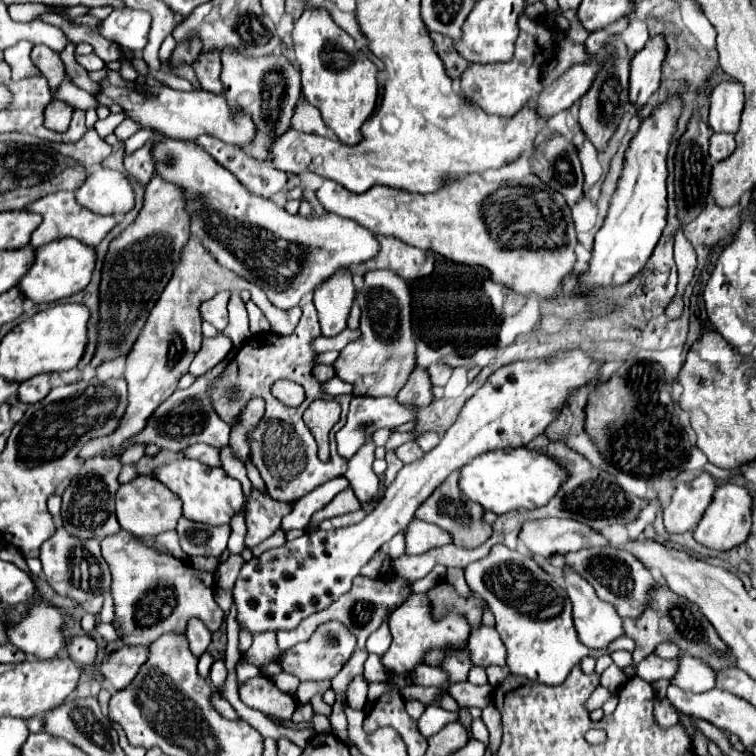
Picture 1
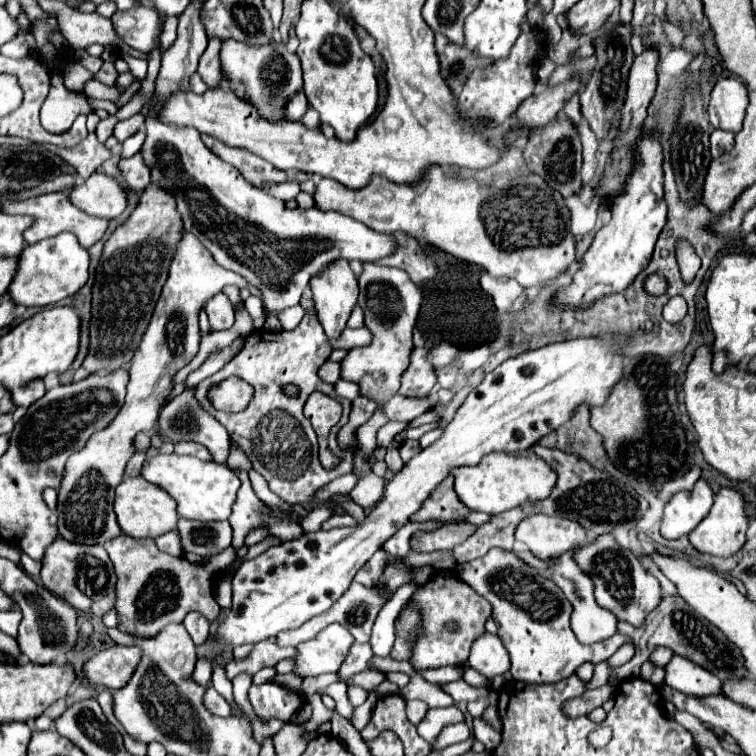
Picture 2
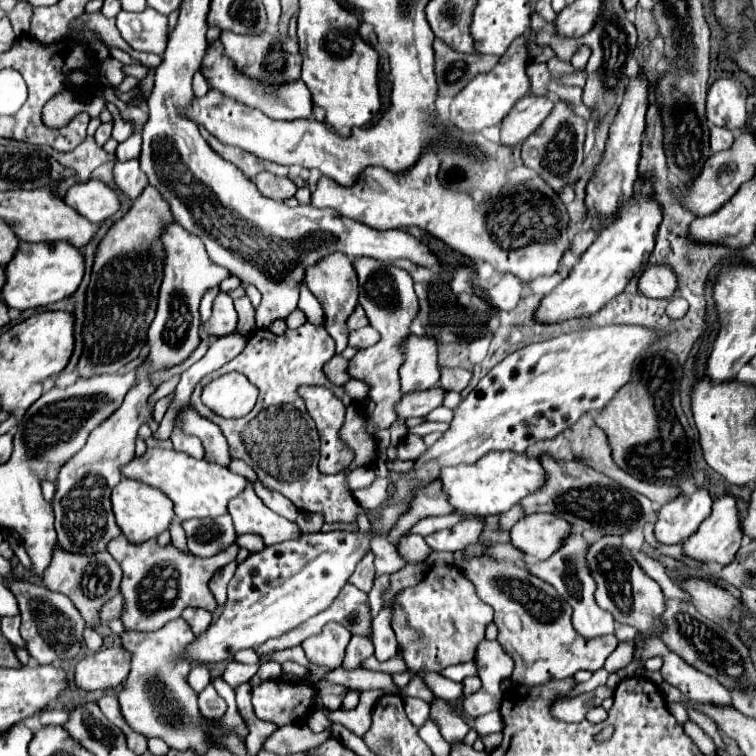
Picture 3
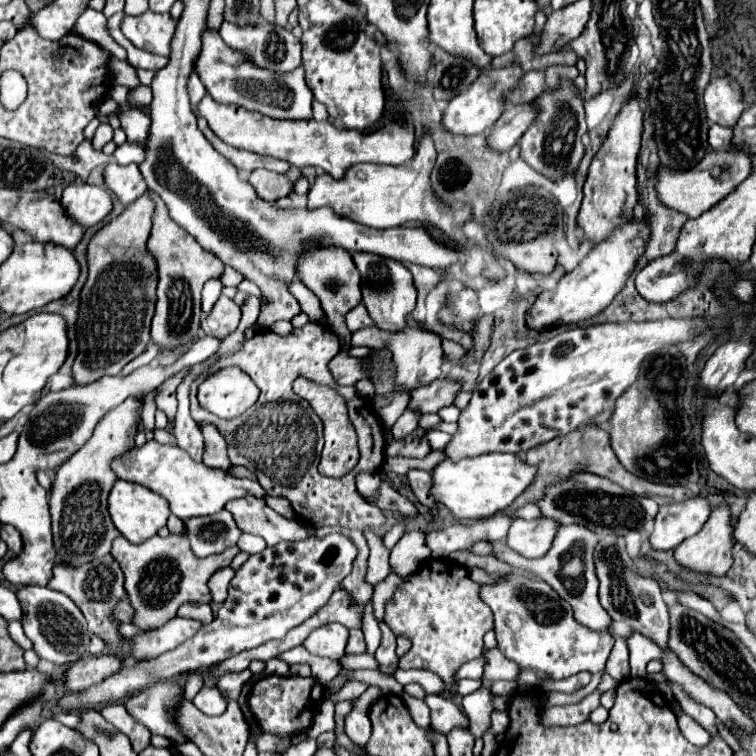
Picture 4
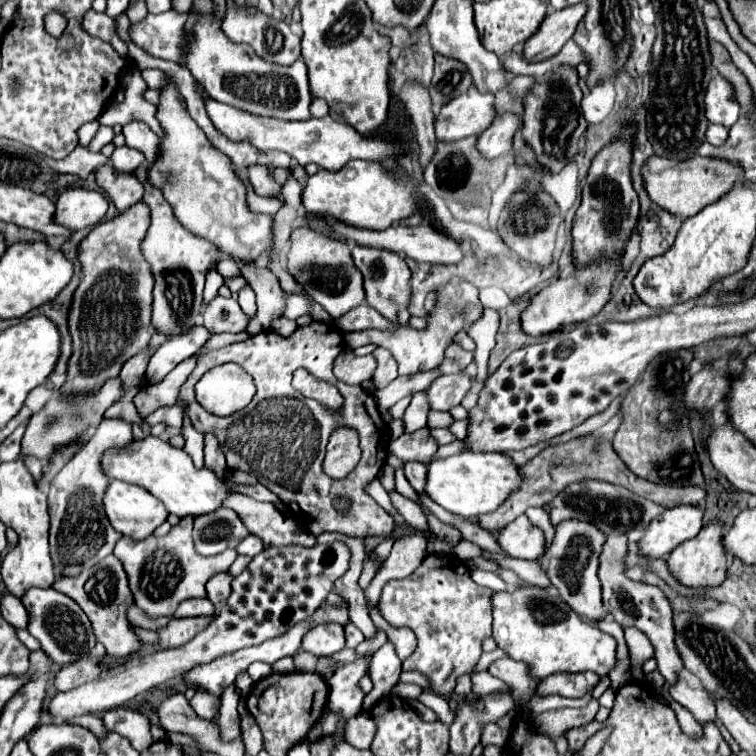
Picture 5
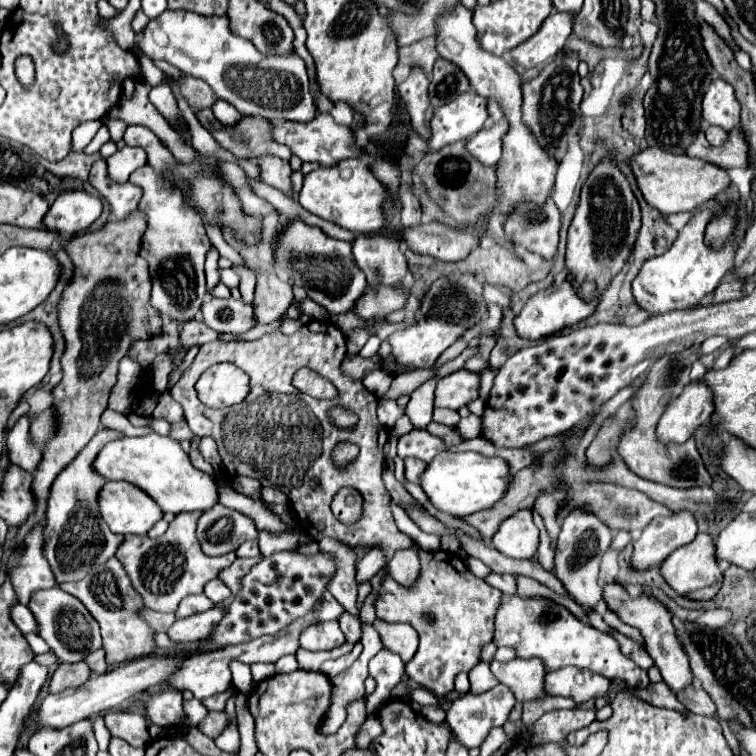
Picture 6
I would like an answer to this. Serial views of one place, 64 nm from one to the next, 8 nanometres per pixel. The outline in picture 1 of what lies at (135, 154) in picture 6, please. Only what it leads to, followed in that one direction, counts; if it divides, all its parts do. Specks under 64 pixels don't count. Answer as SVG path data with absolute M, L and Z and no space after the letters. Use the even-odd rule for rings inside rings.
M140 128L134 136L130 136L130 138L124 142L124 152L126 152L126 154L136 152L136 150L142 148L150 138L152 138L152 132L150 132L148 128Z

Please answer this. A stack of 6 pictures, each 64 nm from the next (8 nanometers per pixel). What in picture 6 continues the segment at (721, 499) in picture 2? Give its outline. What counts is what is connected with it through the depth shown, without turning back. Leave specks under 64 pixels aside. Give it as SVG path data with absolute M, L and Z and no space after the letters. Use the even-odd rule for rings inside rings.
M698 534L692 544L686 544L678 550L674 550L660 566L660 572L668 586L678 592L680 596L686 596L688 600L712 600L720 586L722 586L722 570L714 558L714 542L708 534Z

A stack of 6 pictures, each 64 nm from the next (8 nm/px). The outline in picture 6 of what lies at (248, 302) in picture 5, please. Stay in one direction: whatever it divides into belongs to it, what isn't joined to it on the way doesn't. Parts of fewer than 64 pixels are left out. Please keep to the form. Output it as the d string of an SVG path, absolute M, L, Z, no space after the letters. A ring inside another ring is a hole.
M232 266L236 274L240 276L240 290L242 290L242 300L250 302L254 298L254 288L256 288L256 278L246 266Z

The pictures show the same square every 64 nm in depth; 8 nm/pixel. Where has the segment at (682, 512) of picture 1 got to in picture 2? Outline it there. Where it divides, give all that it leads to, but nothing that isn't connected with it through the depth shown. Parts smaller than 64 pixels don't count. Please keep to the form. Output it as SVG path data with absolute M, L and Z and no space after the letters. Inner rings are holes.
M700 478L692 492L676 492L664 506L660 534L666 540L678 540L688 536L710 512L714 494L710 486Z

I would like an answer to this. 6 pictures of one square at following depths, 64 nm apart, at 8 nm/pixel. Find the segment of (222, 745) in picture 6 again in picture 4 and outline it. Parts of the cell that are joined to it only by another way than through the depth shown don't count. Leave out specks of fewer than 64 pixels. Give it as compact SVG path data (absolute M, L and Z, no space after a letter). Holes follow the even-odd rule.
M244 670L244 672L240 672L240 674L222 676L222 678L216 682L216 686L218 686L218 690L222 692L222 696L224 696L226 700L238 700L244 682L248 682L250 678L252 678L250 670Z

